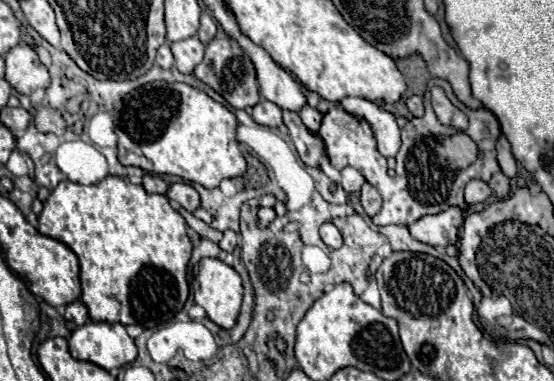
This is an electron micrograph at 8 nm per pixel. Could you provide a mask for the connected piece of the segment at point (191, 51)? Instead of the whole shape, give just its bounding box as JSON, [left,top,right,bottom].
[170,37,204,73]

